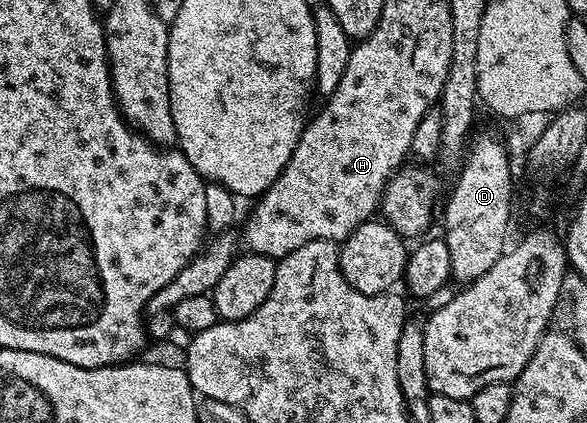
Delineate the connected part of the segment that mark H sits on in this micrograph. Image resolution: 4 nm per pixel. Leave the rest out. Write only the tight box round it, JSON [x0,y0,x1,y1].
[246,28,450,261]

